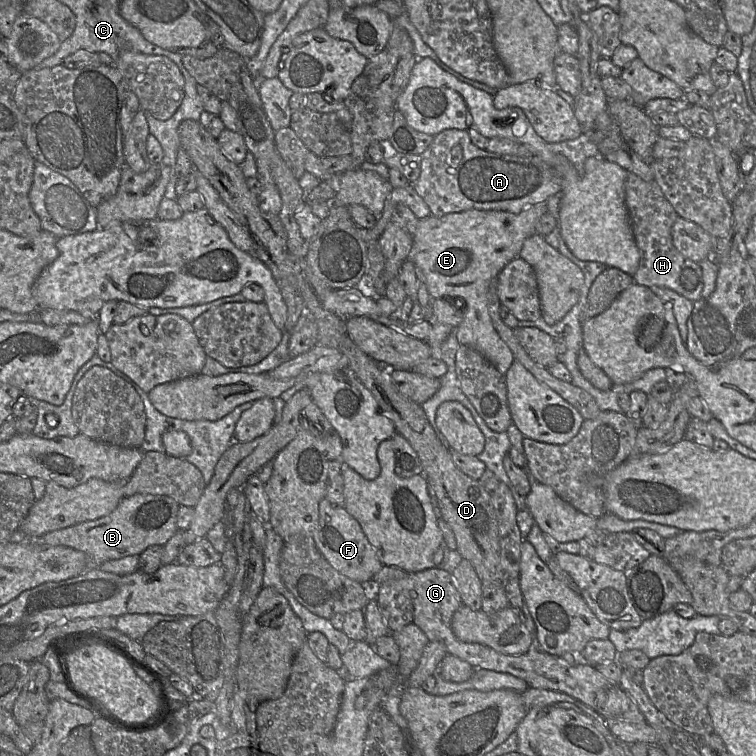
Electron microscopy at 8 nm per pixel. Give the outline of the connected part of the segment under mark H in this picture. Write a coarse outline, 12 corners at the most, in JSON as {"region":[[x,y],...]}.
{"region":[[628,172],[625,204],[640,254],[634,282],[692,302],[698,263],[674,246],[679,216],[654,179]]}

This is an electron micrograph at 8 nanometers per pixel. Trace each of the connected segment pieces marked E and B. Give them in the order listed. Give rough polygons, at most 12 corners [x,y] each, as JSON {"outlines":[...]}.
{"outlines":[[[518,214],[420,219],[407,260],[433,298],[463,299],[460,344],[505,374],[515,357],[487,292],[537,234]],[[169,496],[124,497],[109,515],[28,540],[84,552],[90,568],[164,546]]]}

